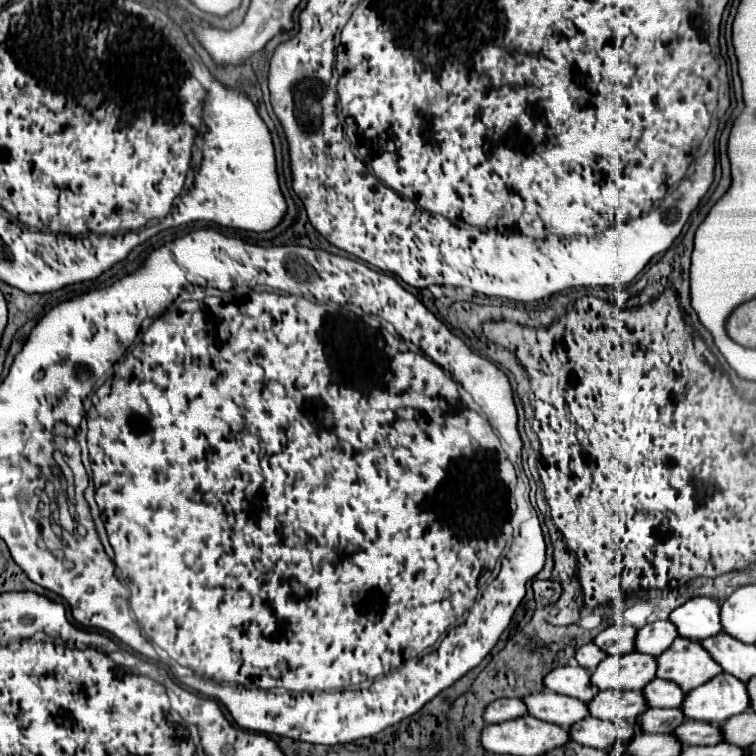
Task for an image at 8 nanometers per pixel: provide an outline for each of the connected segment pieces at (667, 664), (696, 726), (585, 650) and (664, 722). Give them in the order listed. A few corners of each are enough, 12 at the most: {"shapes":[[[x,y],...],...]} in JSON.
{"shapes":[[[678,636],[656,676],[690,692],[722,668],[696,640]],[[686,720],[674,736],[686,746],[722,742],[718,726]],[[584,644],[574,654],[582,668],[594,670],[606,652],[598,646]],[[648,708],[642,734],[666,734],[684,722],[680,708]]]}

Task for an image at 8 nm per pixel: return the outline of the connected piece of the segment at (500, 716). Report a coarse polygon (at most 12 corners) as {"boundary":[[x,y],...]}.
{"boundary":[[500,698],[488,704],[484,720],[498,724],[528,714],[518,698]]}

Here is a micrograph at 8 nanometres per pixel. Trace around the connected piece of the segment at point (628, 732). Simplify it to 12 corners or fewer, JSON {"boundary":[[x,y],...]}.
{"boundary":[[588,716],[572,724],[570,738],[582,746],[606,750],[630,740],[638,726]]}

